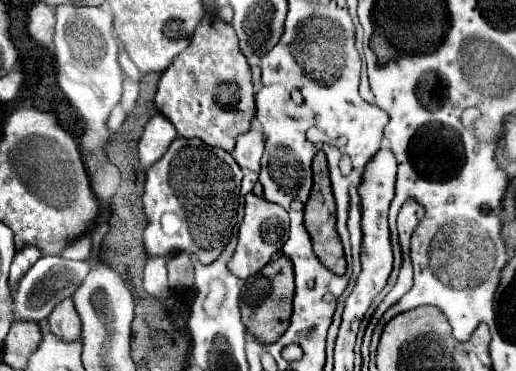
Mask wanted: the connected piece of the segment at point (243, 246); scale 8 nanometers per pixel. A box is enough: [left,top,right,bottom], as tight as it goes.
[228,194,290,278]

